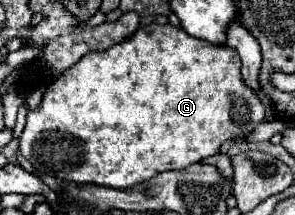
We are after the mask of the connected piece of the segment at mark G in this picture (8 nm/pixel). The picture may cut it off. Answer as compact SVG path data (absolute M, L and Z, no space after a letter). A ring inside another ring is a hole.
M152 23L152 25L140 25L138 31L130 39L122 41L120 45L114 45L106 51L90 53L90 55L82 57L74 67L66 69L58 79L54 79L44 93L40 109L28 111L28 115L26 115L26 127L24 127L24 133L20 135L20 151L38 171L52 175L60 181L94 183L94 185L106 185L106 187L114 187L114 189L130 189L142 181L148 181L150 177L154 177L158 173L172 171L172 169L186 169L192 163L198 163L198 161L204 161L206 157L216 155L224 141L228 141L236 135L252 133L256 129L256 125L262 121L264 121L264 107L262 107L258 95L254 95L254 91L250 91L242 83L238 53L234 49L214 47L212 43L206 43L202 39L194 39L184 29L172 27L170 23L168 25Z

